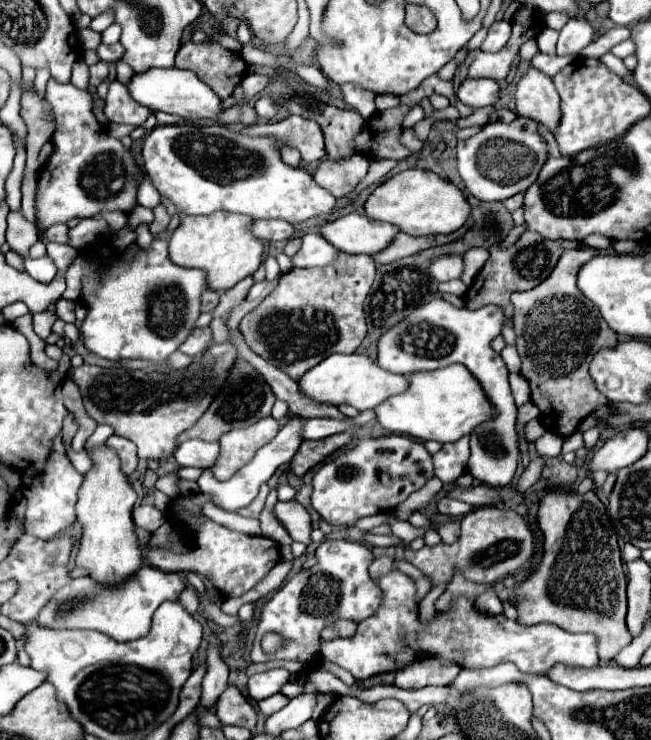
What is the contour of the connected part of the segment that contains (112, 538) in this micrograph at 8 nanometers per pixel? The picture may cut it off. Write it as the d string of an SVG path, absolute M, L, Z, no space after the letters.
M102 446L90 452L90 458L94 460L94 466L84 476L76 504L76 516L82 524L82 540L76 554L76 566L88 570L88 578L94 582L104 586L120 586L136 572L136 568L144 564L144 548L134 532L134 522L130 516L136 502L136 492L122 474L120 460L114 450Z

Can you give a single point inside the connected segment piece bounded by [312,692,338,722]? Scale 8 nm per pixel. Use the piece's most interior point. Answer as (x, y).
(323, 701)

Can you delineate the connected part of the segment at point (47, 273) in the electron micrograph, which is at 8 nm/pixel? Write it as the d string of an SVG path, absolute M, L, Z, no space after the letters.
M48 254L42 256L42 258L38 258L38 260L24 260L24 266L26 266L26 272L28 272L34 280L38 280L38 282L42 282L42 284L52 282L54 276L56 276L56 272L58 272L54 260L52 260Z

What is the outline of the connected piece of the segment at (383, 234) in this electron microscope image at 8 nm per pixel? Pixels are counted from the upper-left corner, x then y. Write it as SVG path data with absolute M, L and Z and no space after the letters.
M346 214L318 228L322 238L332 242L338 250L346 254L376 254L384 250L398 228L386 222L376 222L360 214Z

